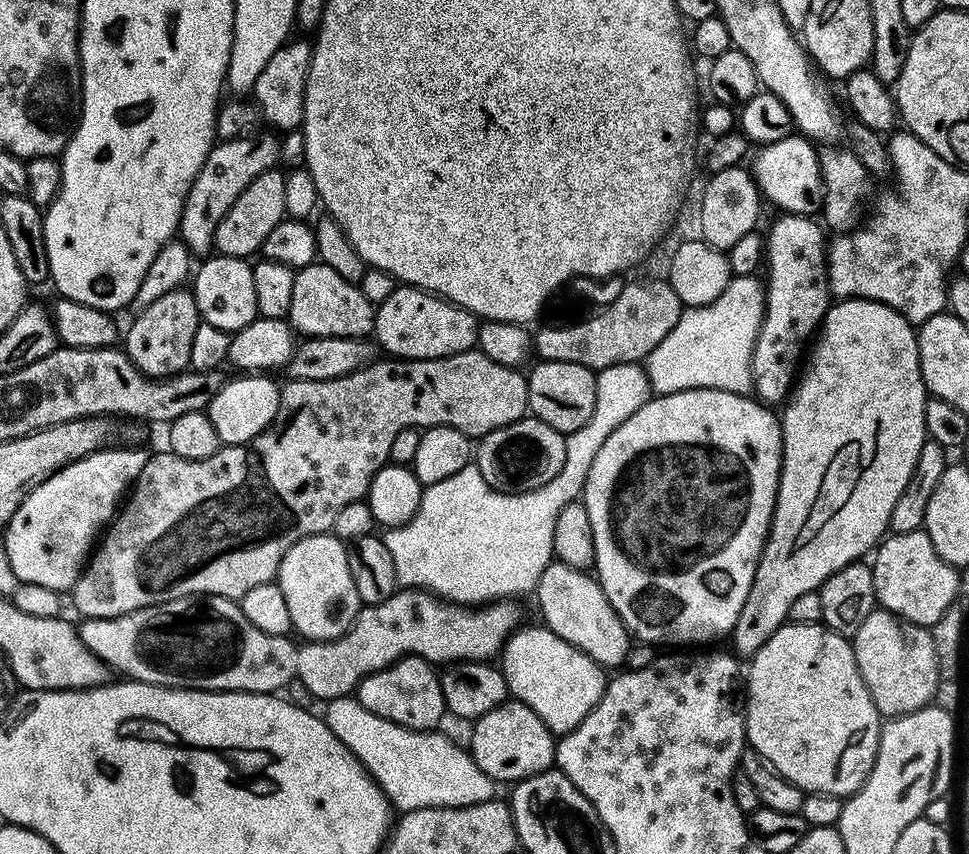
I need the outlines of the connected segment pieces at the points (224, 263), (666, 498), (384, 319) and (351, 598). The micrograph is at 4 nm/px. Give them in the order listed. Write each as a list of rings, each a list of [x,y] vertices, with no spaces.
[[[219,254],[209,255],[201,264],[204,265],[195,269],[194,279],[190,284],[201,321],[229,334],[238,332],[254,322],[258,317],[258,301],[254,299],[252,264],[239,256]]]
[[[695,388],[685,392],[675,392],[669,396],[657,395],[655,398],[648,399],[635,414],[630,418],[626,418],[626,422],[622,422],[622,426],[618,426],[618,430],[614,430],[614,434],[610,434],[610,438],[606,438],[606,442],[602,442],[602,450],[598,450],[598,454],[595,455],[594,464],[589,470],[588,481],[585,482],[582,495],[582,503],[586,506],[586,514],[590,514],[590,526],[594,530],[594,554],[596,555],[594,575],[600,581],[610,606],[614,606],[618,618],[622,618],[622,622],[628,627],[629,633],[637,641],[657,646],[663,646],[663,644],[700,644],[696,646],[708,646],[711,645],[708,644],[711,640],[720,640],[723,636],[725,639],[734,630],[734,626],[738,622],[738,614],[742,614],[742,606],[746,606],[750,586],[756,577],[756,567],[761,554],[764,553],[764,543],[768,541],[768,534],[772,526],[772,511],[776,505],[776,491],[780,485],[780,464],[784,460],[784,434],[777,413],[775,416],[772,412],[775,411],[771,407],[765,406],[761,401],[748,394],[714,390],[713,388]]]
[[[398,286],[376,308],[374,340],[389,357],[405,360],[438,359],[477,347],[478,317],[457,304],[424,292],[420,288]]]
[[[332,533],[310,535],[295,543],[279,564],[276,583],[285,595],[293,629],[310,642],[340,637],[362,607],[350,576],[347,545]]]

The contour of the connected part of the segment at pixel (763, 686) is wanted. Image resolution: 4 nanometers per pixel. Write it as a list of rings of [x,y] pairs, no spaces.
[[[786,622],[757,650],[755,656],[751,657],[750,664],[752,664],[752,669],[748,672],[746,740],[751,748],[758,750],[758,754],[762,754],[762,758],[770,761],[774,766],[774,770],[778,770],[778,774],[782,774],[782,778],[794,782],[794,786],[798,786],[806,794],[821,792],[822,794],[847,798],[852,793],[859,792],[876,761],[876,751],[880,745],[882,717],[870,698],[870,690],[866,690],[866,686],[862,682],[862,674],[856,665],[851,643],[845,637],[839,636],[836,632],[831,632],[829,628],[825,628],[823,623],[790,624]]]

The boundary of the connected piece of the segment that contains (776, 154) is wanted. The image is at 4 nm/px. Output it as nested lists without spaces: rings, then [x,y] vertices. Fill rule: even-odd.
[[[793,134],[773,144],[763,145],[756,157],[751,157],[750,171],[761,197],[780,207],[779,211],[794,216],[811,217],[821,211],[824,202],[824,183],[820,173],[818,148],[807,136]]]

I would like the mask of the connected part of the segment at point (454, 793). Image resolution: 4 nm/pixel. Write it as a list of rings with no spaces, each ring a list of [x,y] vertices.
[[[355,695],[343,696],[327,701],[323,705],[322,719],[334,730],[334,734],[360,759],[360,764],[384,791],[384,796],[393,809],[401,813],[413,812],[419,808],[465,808],[493,799],[493,780],[472,761],[471,755],[464,752],[452,740],[443,736],[443,731],[419,732],[406,726],[398,726],[378,714],[370,714],[366,706],[356,700]]]

